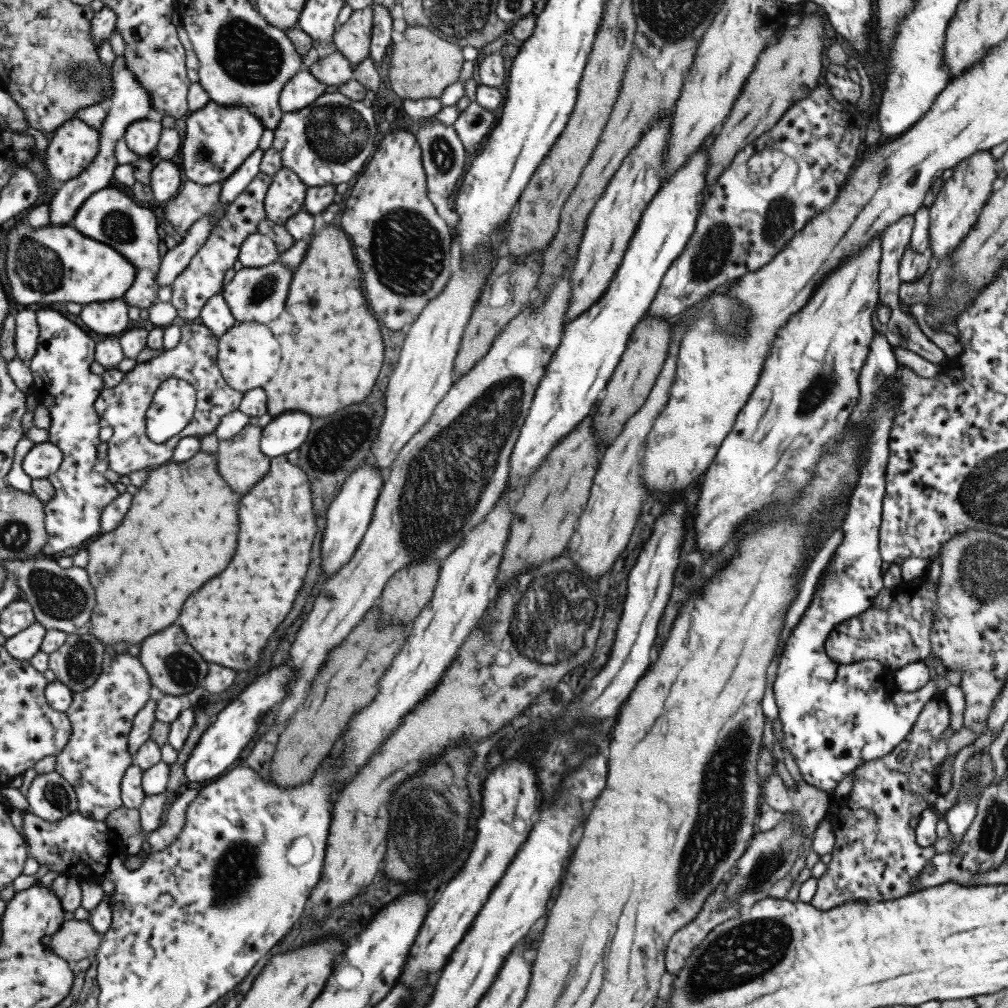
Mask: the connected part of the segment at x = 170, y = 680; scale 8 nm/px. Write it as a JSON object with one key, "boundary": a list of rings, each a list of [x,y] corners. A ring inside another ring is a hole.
{"boundary":[[[179,624],[167,628],[167,632],[159,632],[147,638],[141,645],[139,658],[150,673],[156,693],[173,696],[188,695],[203,686],[211,666],[211,663],[205,662],[203,656],[189,644],[189,638]]]}

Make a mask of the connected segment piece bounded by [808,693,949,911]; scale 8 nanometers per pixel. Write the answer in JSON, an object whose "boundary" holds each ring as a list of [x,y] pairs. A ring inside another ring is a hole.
{"boundary":[[[942,693],[934,694],[920,710],[910,731],[890,753],[881,758],[859,764],[853,771],[853,786],[849,792],[847,808],[853,818],[843,820],[837,818],[831,859],[826,864],[825,872],[816,879],[816,891],[808,902],[820,911],[826,911],[847,901],[859,899],[886,901],[913,894],[918,890],[914,884],[922,874],[926,862],[935,854],[933,847],[919,846],[915,842],[914,829],[909,827],[909,818],[917,817],[926,808],[933,808],[936,798],[940,798],[937,786],[937,771],[946,757],[946,744],[939,736],[949,726],[948,708]]]}

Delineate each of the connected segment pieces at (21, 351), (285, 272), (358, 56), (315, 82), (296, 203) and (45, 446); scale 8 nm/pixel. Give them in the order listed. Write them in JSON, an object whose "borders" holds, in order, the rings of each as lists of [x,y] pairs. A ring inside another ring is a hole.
{"borders":[[[[26,309],[16,314],[15,349],[21,360],[30,361],[39,348],[41,328],[38,312]]],[[[282,260],[259,268],[243,266],[224,286],[222,295],[226,297],[227,304],[230,305],[236,320],[241,322],[259,321],[261,324],[270,324],[273,320],[277,320],[285,310],[290,286],[294,282],[294,272],[295,269],[286,266]]],[[[372,4],[357,10],[348,10],[333,29],[333,44],[354,69],[367,58],[369,32],[373,32]]],[[[309,71],[299,72],[283,87],[283,111],[297,112],[314,104],[325,93],[326,85]]],[[[279,170],[266,194],[266,213],[271,224],[285,225],[292,216],[303,212],[309,188],[293,170]]],[[[47,440],[29,450],[22,461],[22,468],[32,481],[49,479],[62,467],[63,459],[62,448]]]]}

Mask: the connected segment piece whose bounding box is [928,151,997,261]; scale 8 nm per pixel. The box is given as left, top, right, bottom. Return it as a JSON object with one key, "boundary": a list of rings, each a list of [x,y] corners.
{"boundary":[[[977,151],[969,155],[963,162],[953,168],[951,177],[940,181],[936,197],[928,207],[928,237],[929,250],[937,260],[941,261],[949,256],[951,251],[962,242],[967,231],[974,226],[982,206],[986,203],[996,178],[994,158],[989,151]]]}

